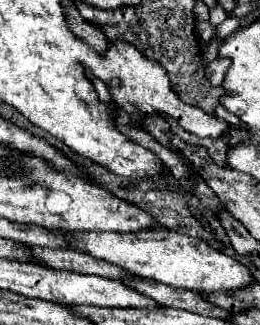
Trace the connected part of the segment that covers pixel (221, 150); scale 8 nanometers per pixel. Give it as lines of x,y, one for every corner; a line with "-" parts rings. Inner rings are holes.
175,128
175,134
177,136
181,136
181,140
185,140
187,144
195,144
195,146
205,146
207,150
209,150
209,154
211,154
211,158
219,164
219,166
223,166
225,162
227,162
227,142
229,142
230,134
225,134
217,140
213,140
213,138
199,138
199,136
195,136
195,134
191,134
191,132
185,132
183,128

